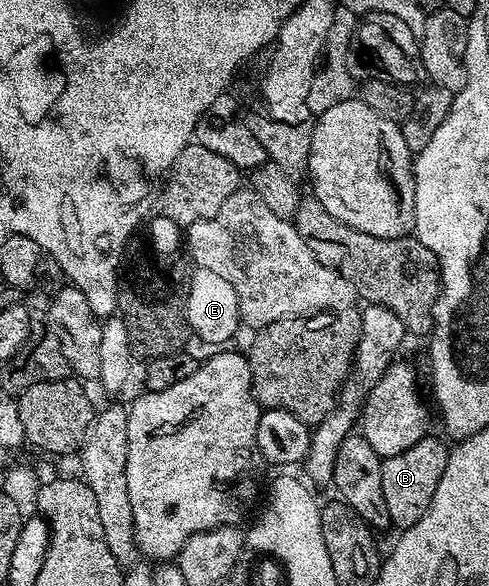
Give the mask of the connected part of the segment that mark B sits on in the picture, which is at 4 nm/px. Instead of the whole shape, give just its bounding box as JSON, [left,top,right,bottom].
[382,436,449,531]

